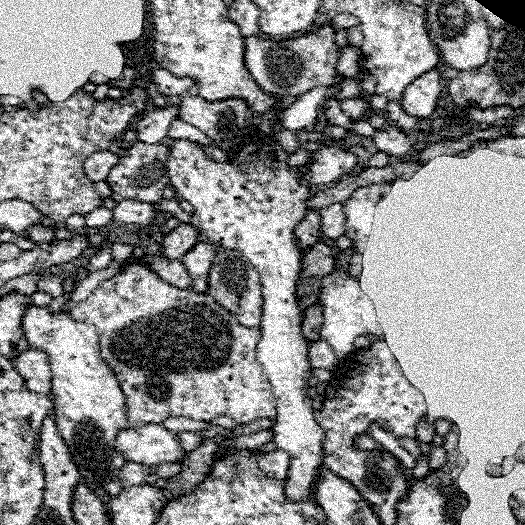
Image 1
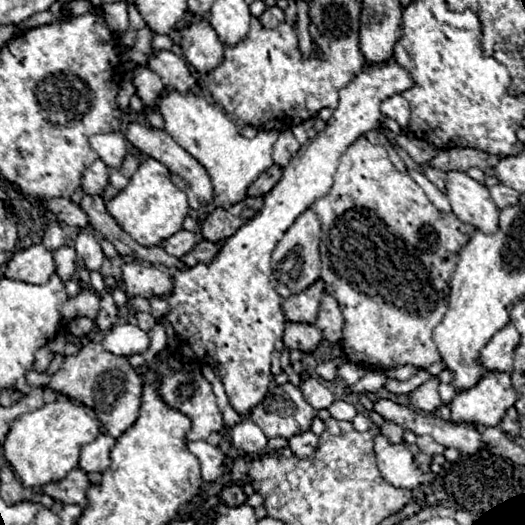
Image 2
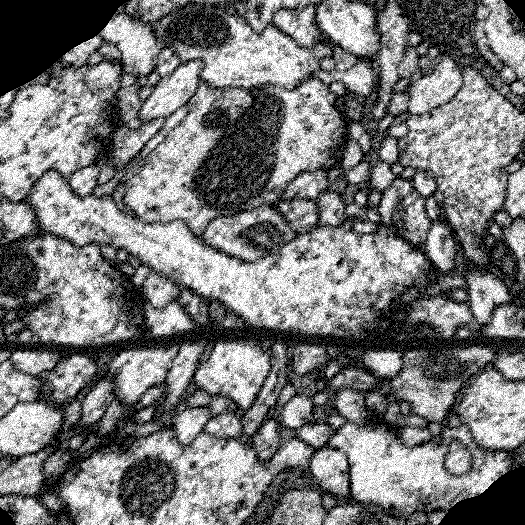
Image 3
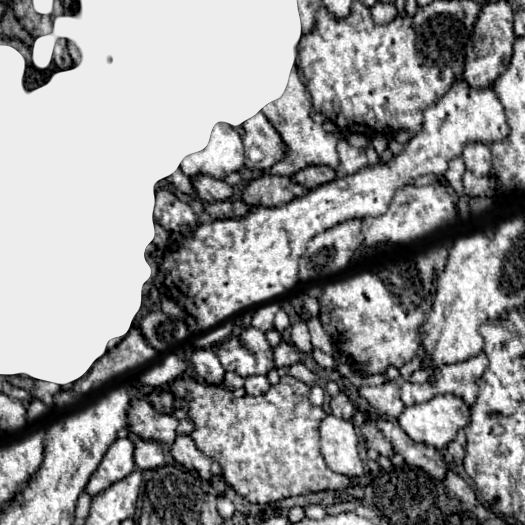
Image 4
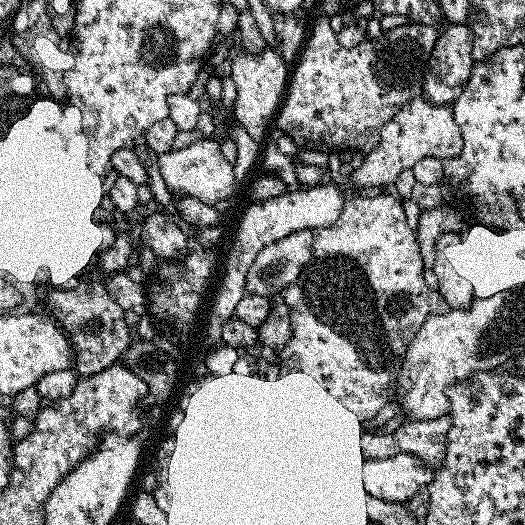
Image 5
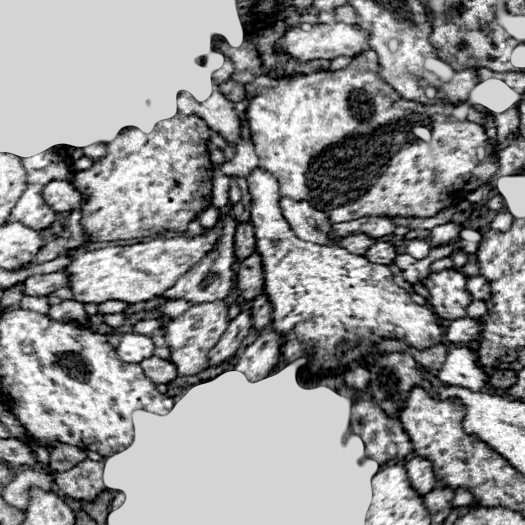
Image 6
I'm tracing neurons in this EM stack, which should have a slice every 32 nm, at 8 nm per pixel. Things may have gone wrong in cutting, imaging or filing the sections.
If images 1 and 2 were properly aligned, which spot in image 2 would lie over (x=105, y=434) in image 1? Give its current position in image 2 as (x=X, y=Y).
(x=500, y=246)

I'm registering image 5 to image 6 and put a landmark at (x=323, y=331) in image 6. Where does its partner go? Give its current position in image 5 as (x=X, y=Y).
(x=181, y=300)

